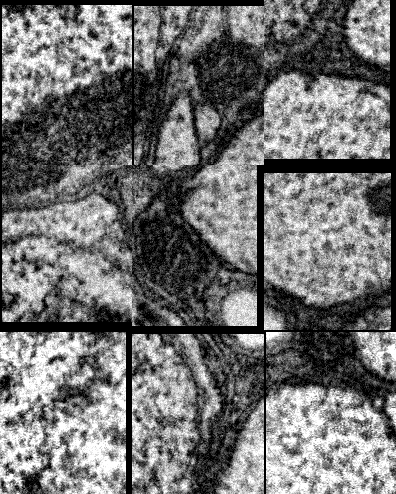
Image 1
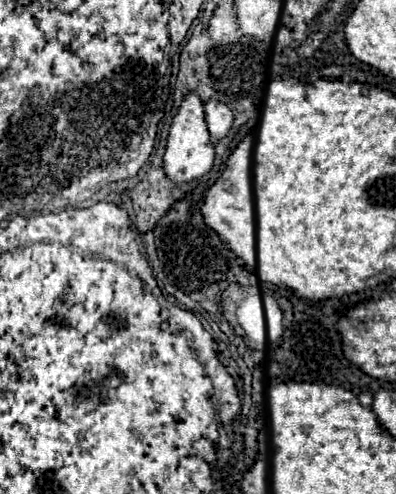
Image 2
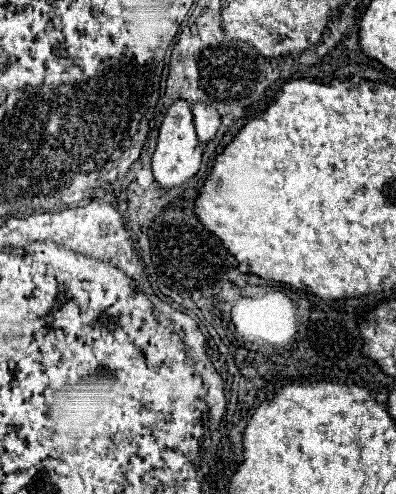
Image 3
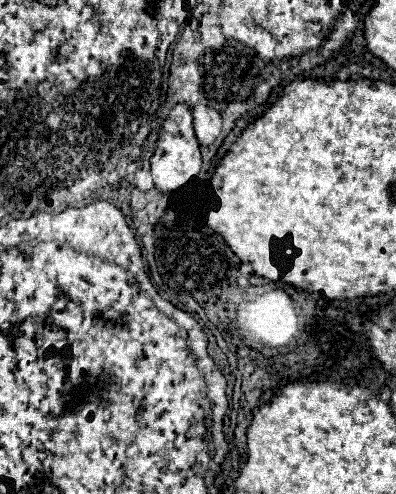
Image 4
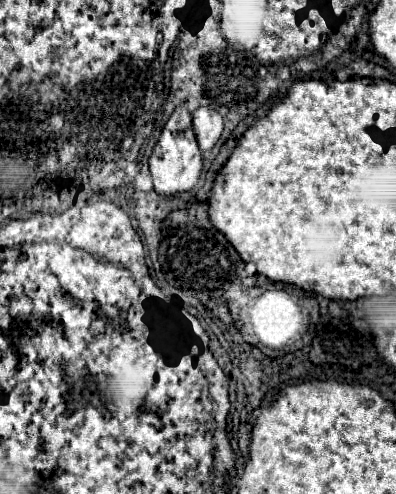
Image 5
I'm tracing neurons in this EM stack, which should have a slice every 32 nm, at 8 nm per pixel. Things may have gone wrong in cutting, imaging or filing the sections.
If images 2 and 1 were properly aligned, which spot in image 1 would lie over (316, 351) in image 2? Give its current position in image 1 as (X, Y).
(333, 353)

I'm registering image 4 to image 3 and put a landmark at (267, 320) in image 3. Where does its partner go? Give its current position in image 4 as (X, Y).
(267, 320)

